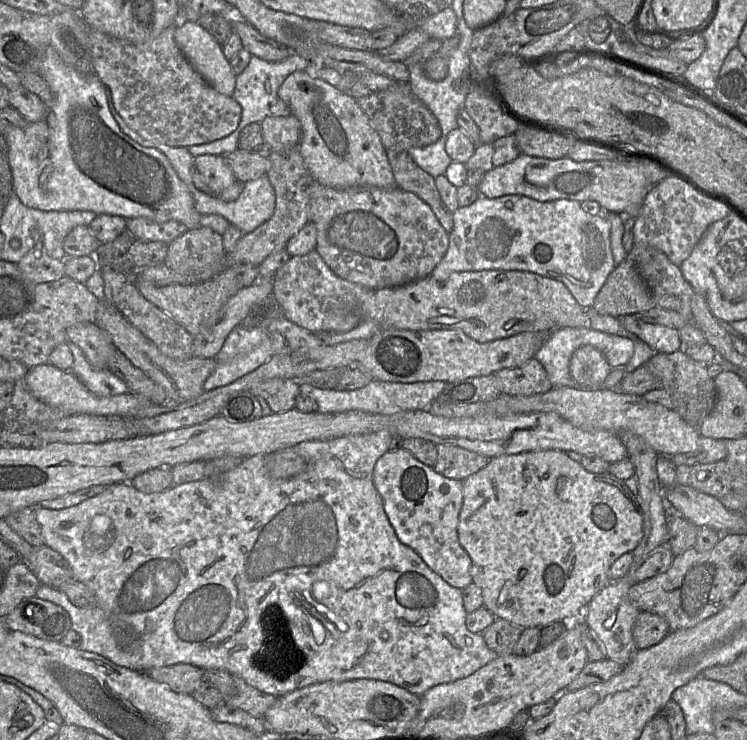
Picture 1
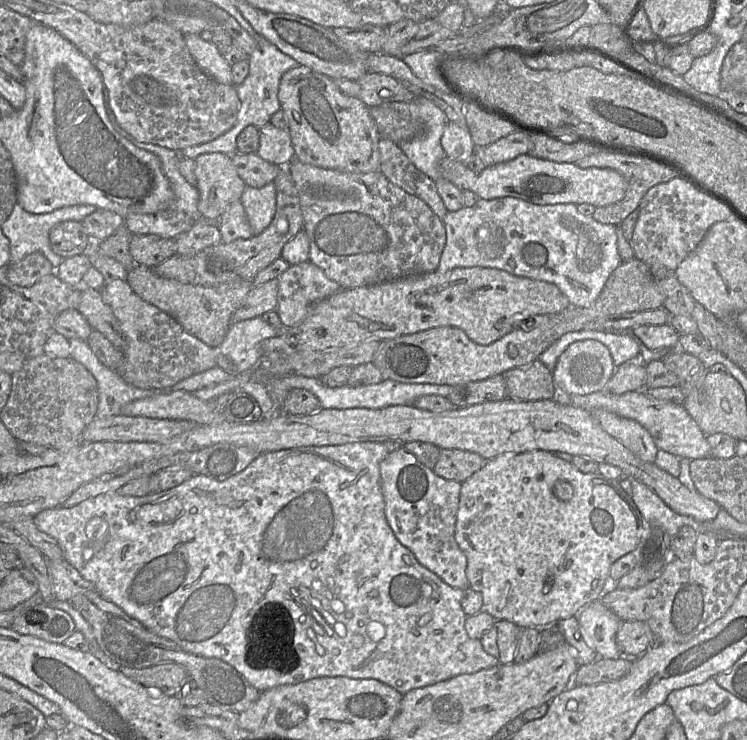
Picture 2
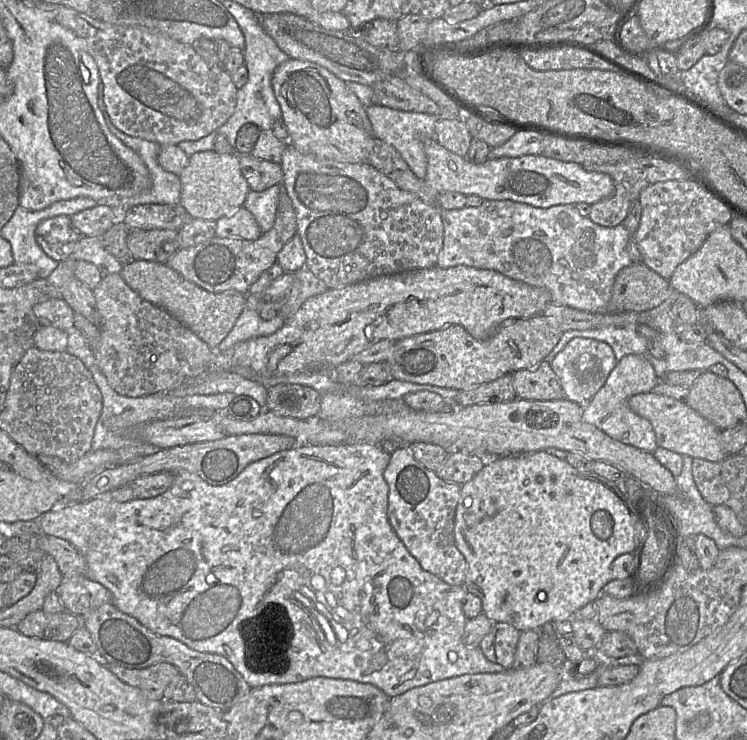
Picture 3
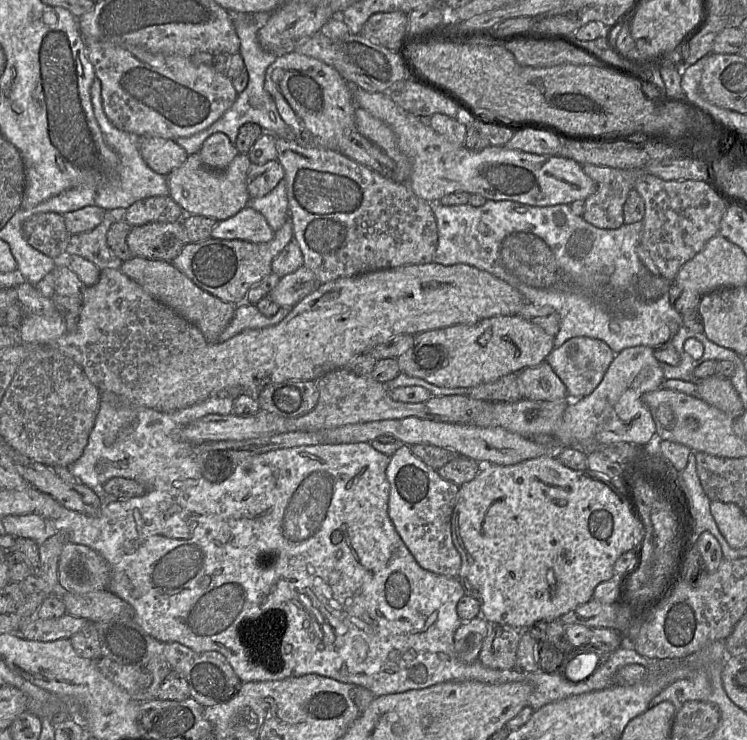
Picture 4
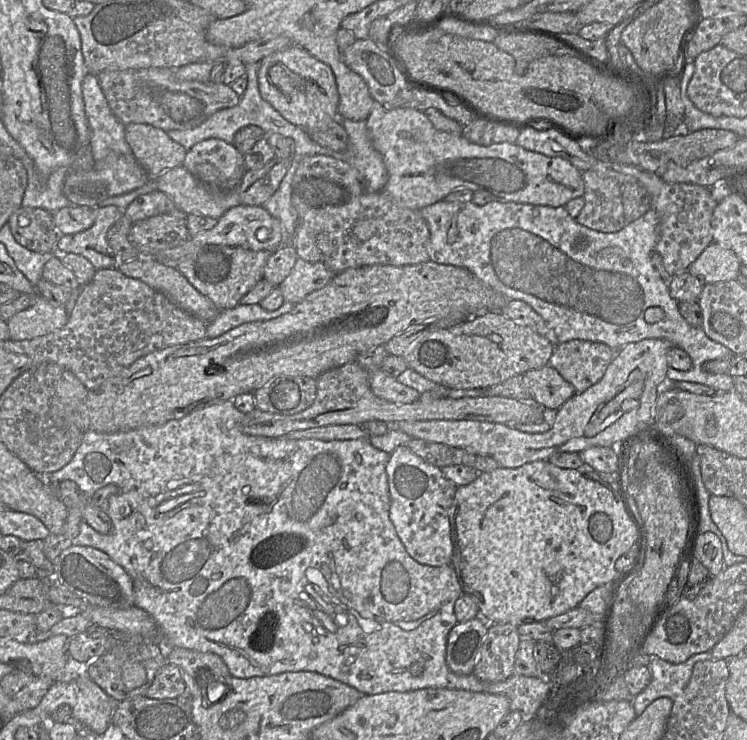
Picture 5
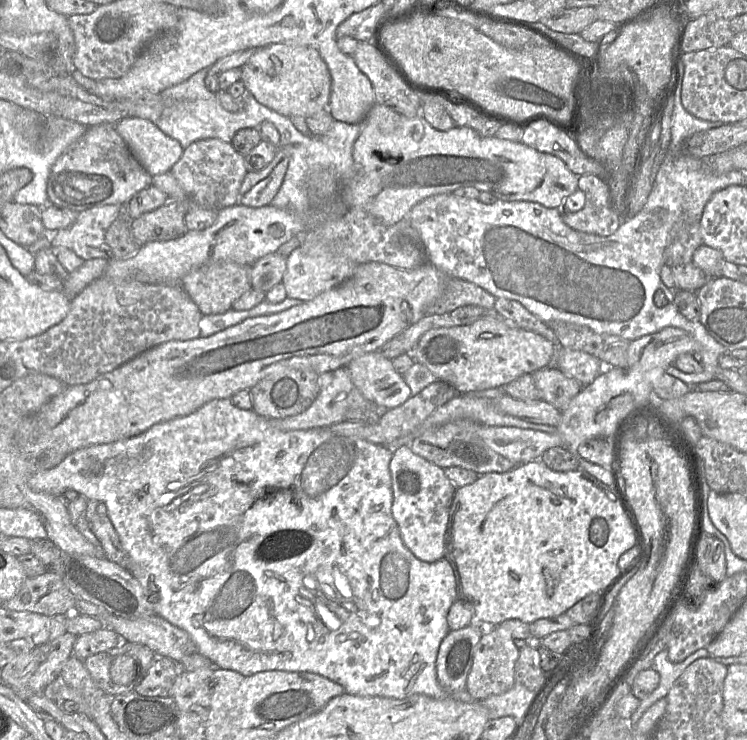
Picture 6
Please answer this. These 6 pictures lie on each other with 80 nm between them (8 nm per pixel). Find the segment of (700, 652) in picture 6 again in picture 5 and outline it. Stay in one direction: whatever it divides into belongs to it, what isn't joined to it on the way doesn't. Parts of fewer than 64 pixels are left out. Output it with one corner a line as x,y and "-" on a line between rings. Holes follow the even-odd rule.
710,651
694,654
681,663
671,663
658,656
651,656
647,664
651,681
632,701
636,716
641,715
660,697
673,700
680,695
689,682
695,663
710,659
713,659

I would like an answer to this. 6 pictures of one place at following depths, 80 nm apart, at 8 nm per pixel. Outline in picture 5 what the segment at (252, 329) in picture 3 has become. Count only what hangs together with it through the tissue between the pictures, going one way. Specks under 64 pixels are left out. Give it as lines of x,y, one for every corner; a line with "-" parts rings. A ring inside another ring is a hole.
284,302
278,309
267,311
260,304
238,304
233,308
221,310
212,322
206,324
206,337
216,338
245,323
277,318
290,312
294,306
295,304
291,302

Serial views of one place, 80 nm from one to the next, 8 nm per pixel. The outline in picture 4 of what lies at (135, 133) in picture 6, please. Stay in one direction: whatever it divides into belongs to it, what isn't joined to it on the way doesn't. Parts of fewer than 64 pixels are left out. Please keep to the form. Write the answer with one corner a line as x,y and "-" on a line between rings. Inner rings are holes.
140,136
140,154
156,173
167,176
187,159
187,152
174,140
154,136

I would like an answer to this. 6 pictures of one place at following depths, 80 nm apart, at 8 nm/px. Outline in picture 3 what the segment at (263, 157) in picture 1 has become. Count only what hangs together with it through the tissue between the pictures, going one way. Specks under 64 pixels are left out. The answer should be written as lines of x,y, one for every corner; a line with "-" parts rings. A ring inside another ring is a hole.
239,155
239,157
240,170
250,191
262,192
283,182
281,164
260,160
252,155

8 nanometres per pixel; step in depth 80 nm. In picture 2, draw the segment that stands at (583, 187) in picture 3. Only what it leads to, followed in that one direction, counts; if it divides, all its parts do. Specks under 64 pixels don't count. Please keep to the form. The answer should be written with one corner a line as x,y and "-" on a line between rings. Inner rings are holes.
530,154
520,155
517,158
486,167
482,172
475,173
466,164
444,157
440,164
440,176
461,190
470,190
478,195
479,199
491,200
503,197
514,197
536,205
554,204
582,204
588,203
595,207
614,204
623,199
628,183
618,172
609,168
581,168
575,163
558,163
546,159
536,158

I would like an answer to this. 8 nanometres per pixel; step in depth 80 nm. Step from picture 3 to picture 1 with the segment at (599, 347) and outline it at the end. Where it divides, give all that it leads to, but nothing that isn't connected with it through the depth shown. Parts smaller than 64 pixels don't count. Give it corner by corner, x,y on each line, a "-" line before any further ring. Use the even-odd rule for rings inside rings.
585,345
573,353
569,370
580,389
602,389
612,368
599,350

